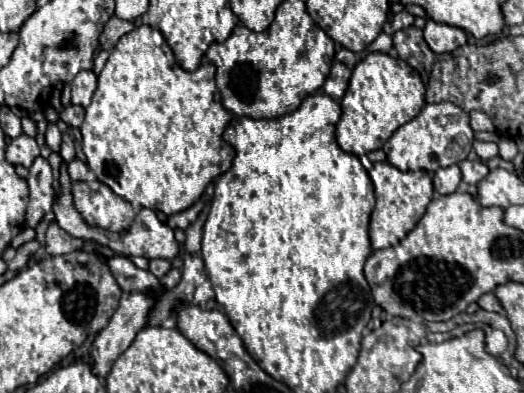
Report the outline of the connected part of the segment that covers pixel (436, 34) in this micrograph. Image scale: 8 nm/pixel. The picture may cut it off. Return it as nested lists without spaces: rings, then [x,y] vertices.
[[[427,20],[425,28],[425,42],[427,46],[435,52],[435,54],[445,54],[445,52],[453,52],[459,46],[465,46],[467,42],[467,34],[455,26],[447,26],[447,24],[439,24],[435,20]]]

